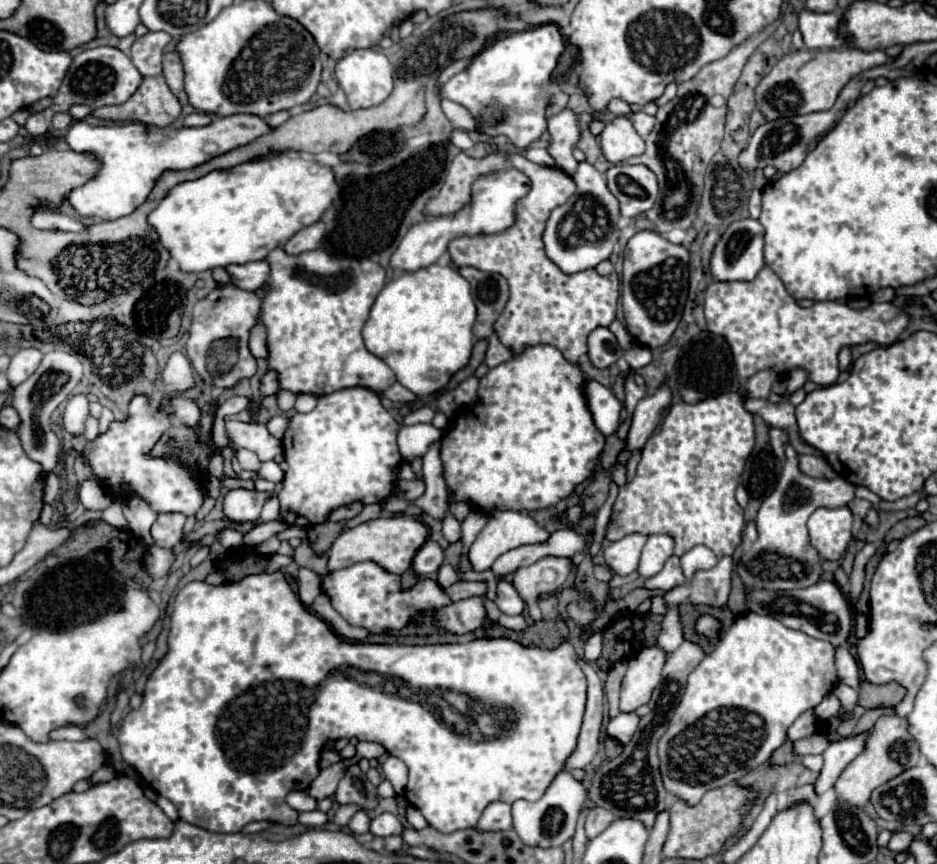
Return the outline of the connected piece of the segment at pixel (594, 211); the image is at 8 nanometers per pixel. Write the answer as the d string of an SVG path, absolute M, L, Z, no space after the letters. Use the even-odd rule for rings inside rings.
M579 163L573 181L577 185L577 193L551 213L543 235L549 259L557 263L565 273L579 273L609 259L615 239L619 237L619 201L607 189L605 177L593 165Z

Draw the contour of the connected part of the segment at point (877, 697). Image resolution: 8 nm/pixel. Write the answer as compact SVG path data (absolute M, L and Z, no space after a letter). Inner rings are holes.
M861 681L859 685L859 703L865 709L877 709L877 707L893 707L905 697L905 687L899 683L887 683L887 685L871 685L867 681Z

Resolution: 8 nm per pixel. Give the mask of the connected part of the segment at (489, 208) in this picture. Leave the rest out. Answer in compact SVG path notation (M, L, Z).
M507 167L503 171L493 171L489 175L479 177L471 185L471 205L461 207L453 215L429 217L417 223L415 227L411 227L403 237L401 245L397 247L395 255L391 257L391 265L403 271L417 271L417 269L423 269L425 265L433 265L447 251L449 241L453 241L455 237L503 233L505 229L513 227L517 201L521 201L525 193L529 193L529 177L525 177L519 169Z

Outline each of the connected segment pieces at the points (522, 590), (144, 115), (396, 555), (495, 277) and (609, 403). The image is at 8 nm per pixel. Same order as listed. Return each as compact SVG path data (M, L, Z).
M543 557L529 567L521 567L513 573L513 587L519 597L527 603L529 615L536 622L542 620L541 610L537 608L537 600L545 593L557 591L571 569L571 559L567 557Z
M163 75L145 77L139 89L123 105L99 107L93 117L113 119L113 121L139 121L145 125L167 127L181 113L181 103L167 87Z
M379 517L367 523L361 523L353 529L343 531L329 549L329 571L349 567L359 561L375 561L389 573L405 573L411 567L411 561L419 547L427 541L427 527L417 519L407 517Z
M461 267L459 273L469 281L471 297L477 305L477 323L473 327L473 335L477 339L487 339L493 333L493 323L509 299L507 281L499 273L485 273L473 267Z
M587 379L585 399L587 399L587 407L593 415L595 427L603 435L613 435L619 427L619 411L621 411L621 403L615 399L613 391L593 379Z

